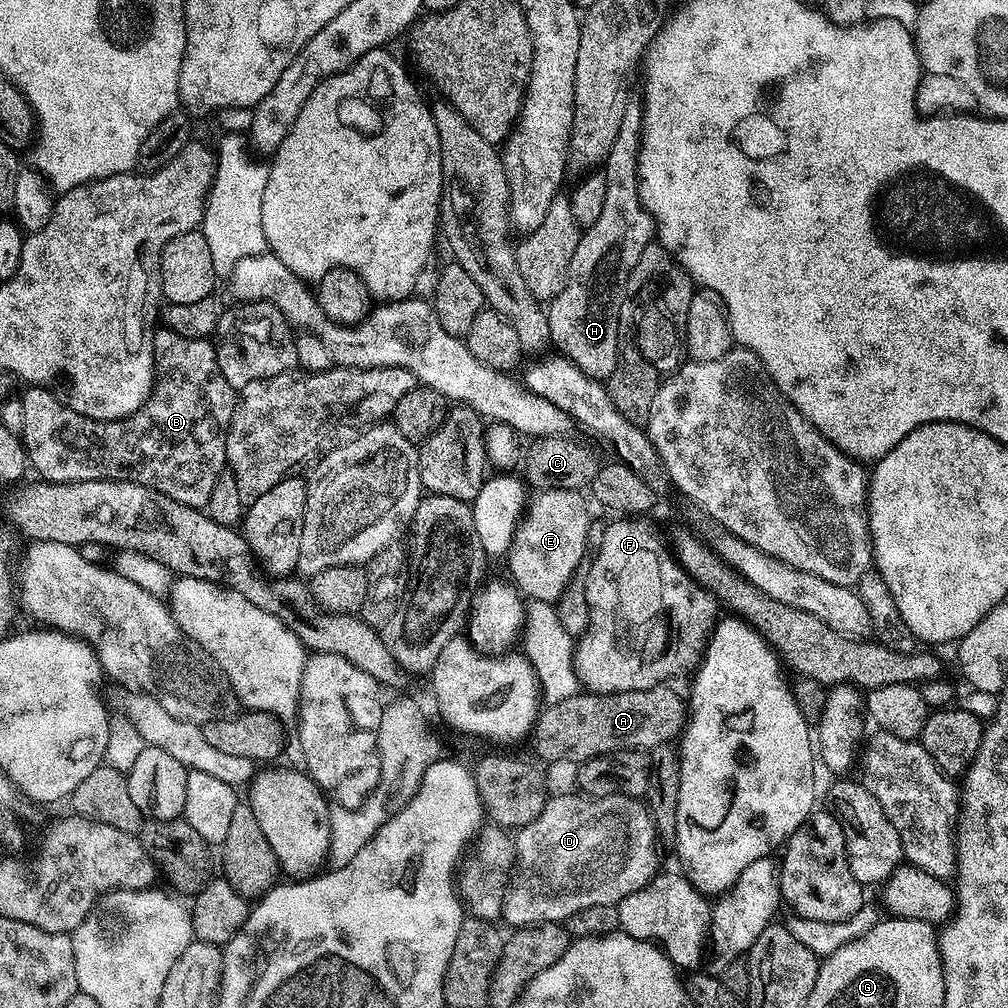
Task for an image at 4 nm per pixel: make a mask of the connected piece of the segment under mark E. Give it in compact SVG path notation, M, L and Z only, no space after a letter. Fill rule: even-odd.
M543 489L538 496L533 504L531 501L509 547L509 577L523 597L554 604L568 588L573 574L579 571L583 556L587 555L593 517L589 499L579 489Z

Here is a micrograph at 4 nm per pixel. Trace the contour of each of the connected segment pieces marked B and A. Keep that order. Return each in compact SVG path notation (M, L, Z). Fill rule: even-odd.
M160 326L156 336L154 332L151 337L150 344L156 354L156 382L152 395L135 414L129 416L126 420L91 420L77 414L67 403L60 404L59 398L54 393L47 392L47 387L25 387L24 397L20 400L20 428L18 427L18 432L24 441L24 451L28 454L31 471L33 473L36 471L40 475L37 477L41 481L65 484L66 482L82 482L83 480L125 480L126 482L141 484L147 488L153 488L154 491L166 494L170 499L191 508L201 510L206 508L207 503L210 502L210 494L214 489L214 484L218 481L220 472L226 468L226 434L236 409L237 389L232 388L230 382L226 382L226 378L222 378L222 370L218 366L218 358L216 357L216 345L211 339L186 338L182 334L178 334L175 328L171 326Z
M668 684L644 691L579 692L560 703L547 705L537 715L531 747L540 744L535 757L546 762L581 764L595 757L623 751L649 752L677 739L686 724L686 704Z

